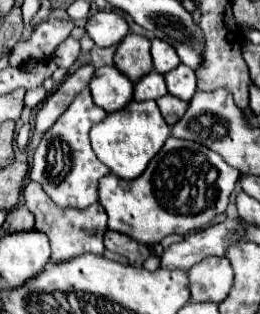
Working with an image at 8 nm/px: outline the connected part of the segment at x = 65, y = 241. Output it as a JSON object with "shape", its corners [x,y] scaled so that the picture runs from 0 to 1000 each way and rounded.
{"shape":[[[127,576],[96,596],[88,621],[96,621],[96,653],[135,685],[135,723],[188,755],[204,838],[258,831],[258,825],[281,825],[281,818],[319,812],[319,806],[396,812],[396,799],[404,799],[396,748],[412,736],[412,678],[381,646],[358,646],[327,666],[235,666],[227,653],[204,653],[204,640],[188,640],[188,627],[158,602],[158,589],[142,589]]]}

